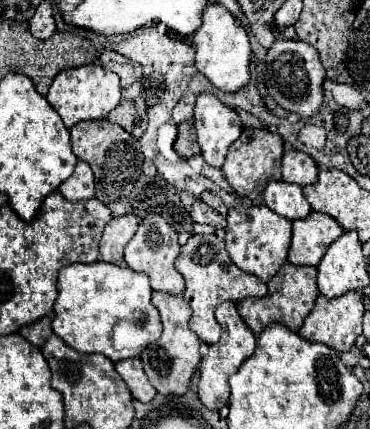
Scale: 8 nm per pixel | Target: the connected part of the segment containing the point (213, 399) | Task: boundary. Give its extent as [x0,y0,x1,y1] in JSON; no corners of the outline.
[199,302,255,410]

